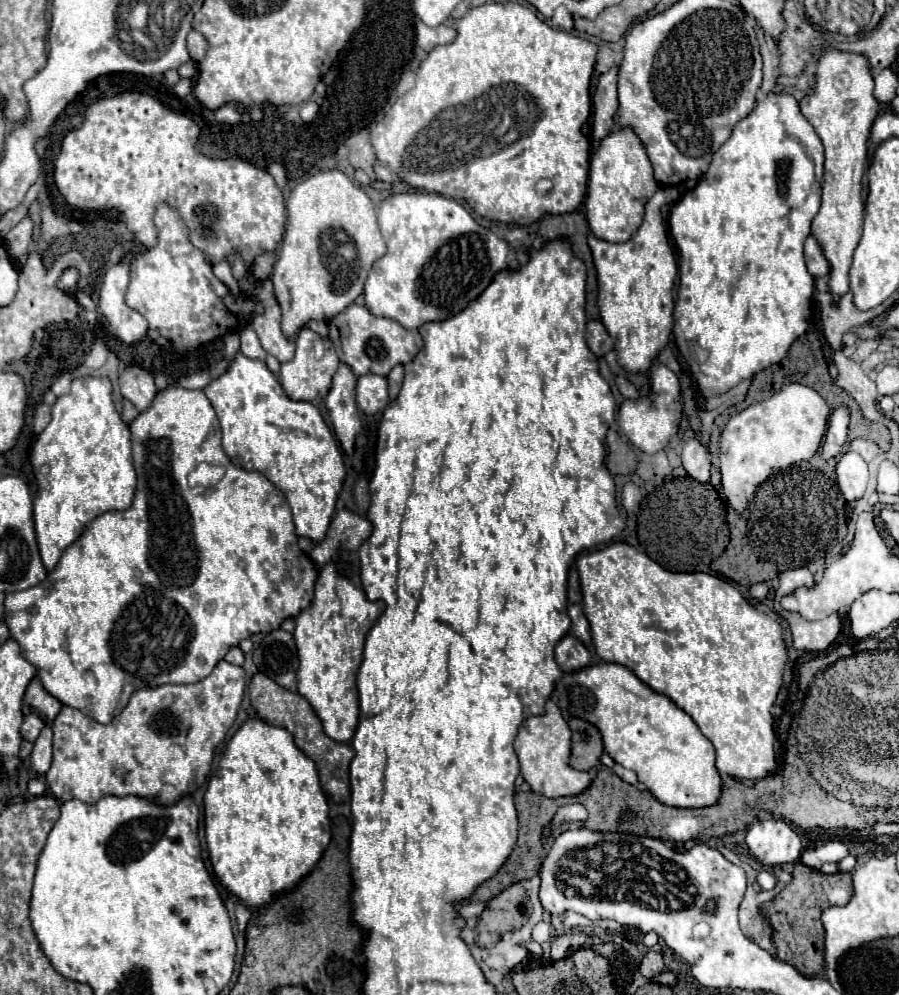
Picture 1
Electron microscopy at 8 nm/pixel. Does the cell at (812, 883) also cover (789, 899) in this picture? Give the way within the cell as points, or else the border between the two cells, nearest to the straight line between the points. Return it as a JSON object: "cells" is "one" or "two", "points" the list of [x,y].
{"cells":"one","points":[[801,893]]}

